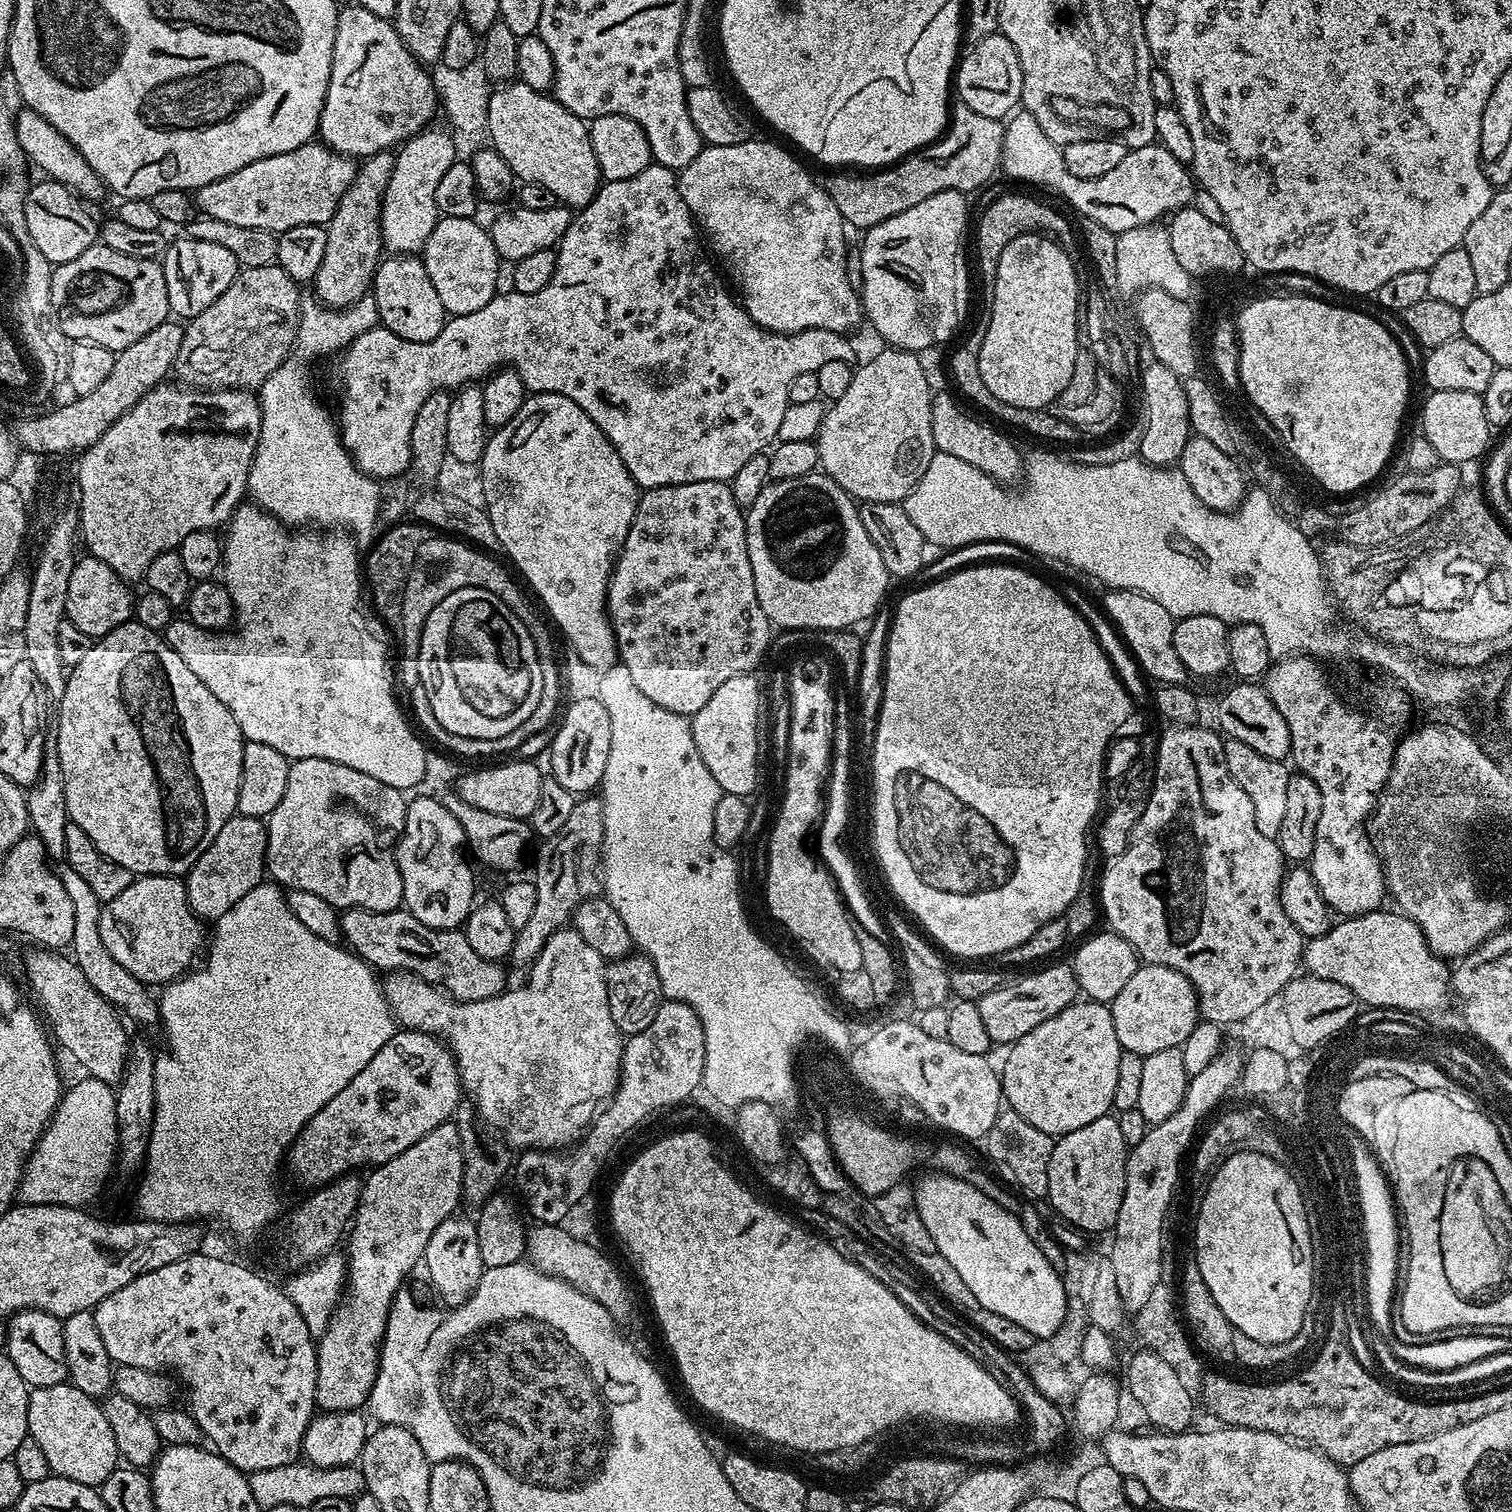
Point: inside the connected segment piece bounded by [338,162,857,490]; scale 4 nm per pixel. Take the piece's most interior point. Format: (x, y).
(636, 326)

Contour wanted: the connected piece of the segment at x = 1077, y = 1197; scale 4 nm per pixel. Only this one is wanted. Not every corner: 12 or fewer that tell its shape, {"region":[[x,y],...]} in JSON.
{"region":[[1109,1114],[1053,1143],[1047,1203],[1111,1229],[1126,1145]]}

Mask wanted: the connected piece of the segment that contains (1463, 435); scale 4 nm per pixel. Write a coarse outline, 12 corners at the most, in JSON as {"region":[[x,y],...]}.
{"region":[[1466,390],[1429,391],[1422,435],[1441,461],[1489,451],[1486,406]]}

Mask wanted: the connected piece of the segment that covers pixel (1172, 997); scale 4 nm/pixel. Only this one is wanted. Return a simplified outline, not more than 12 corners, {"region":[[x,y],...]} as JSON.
{"region":[[1141,963],[1111,1000],[1121,1049],[1180,1048],[1201,1019],[1188,977]]}

